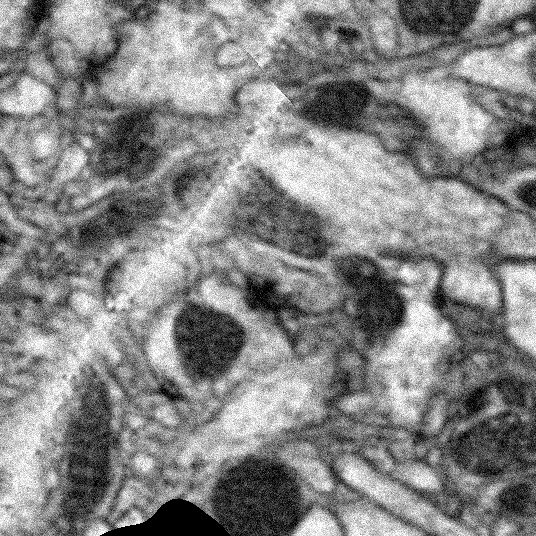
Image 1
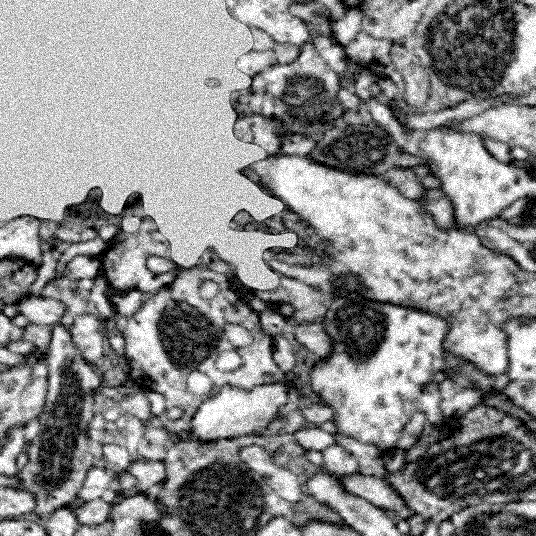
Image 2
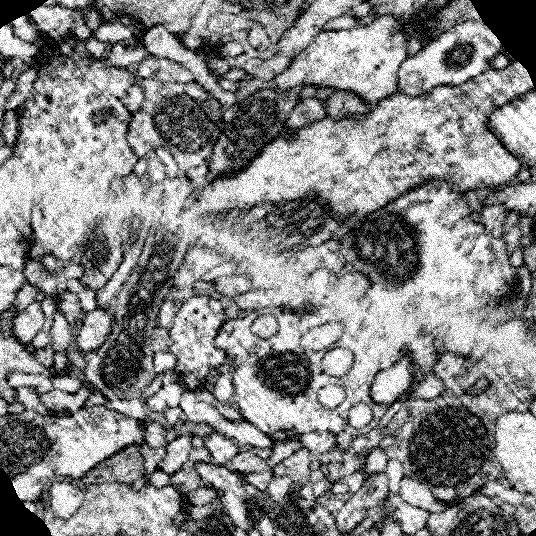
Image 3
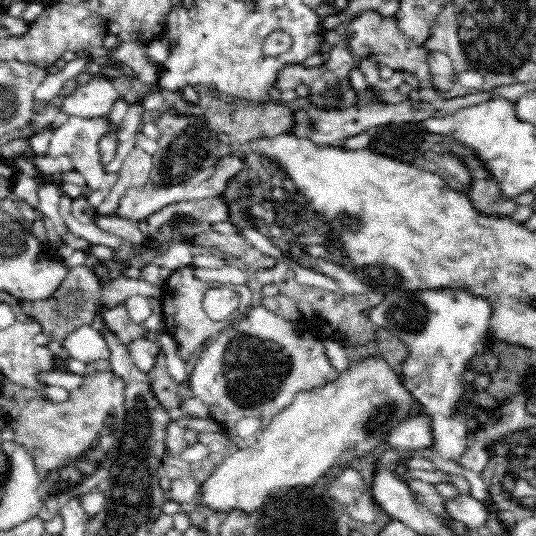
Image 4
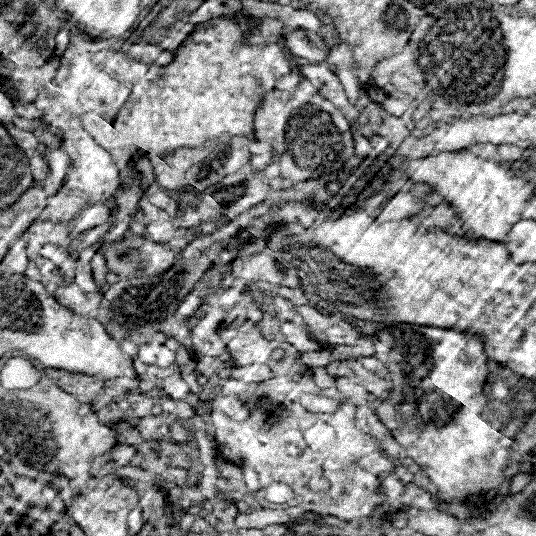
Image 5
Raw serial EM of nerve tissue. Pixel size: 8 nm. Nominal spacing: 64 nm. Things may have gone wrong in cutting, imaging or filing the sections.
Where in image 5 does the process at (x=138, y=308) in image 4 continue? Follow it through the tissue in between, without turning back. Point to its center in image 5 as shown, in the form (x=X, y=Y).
(x=154, y=354)

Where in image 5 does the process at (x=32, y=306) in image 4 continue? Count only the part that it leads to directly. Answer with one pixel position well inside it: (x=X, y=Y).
(x=86, y=389)

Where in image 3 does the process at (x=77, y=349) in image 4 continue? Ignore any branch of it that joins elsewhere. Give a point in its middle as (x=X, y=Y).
(x=177, y=458)

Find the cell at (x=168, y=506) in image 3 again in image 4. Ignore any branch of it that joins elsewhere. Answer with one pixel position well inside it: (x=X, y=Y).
(x=20, y=359)

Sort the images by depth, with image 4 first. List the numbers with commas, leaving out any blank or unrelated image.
4, 1, 2, 3, 5

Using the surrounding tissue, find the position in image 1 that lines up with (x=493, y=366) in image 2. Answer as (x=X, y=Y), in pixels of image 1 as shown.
(x=489, y=309)

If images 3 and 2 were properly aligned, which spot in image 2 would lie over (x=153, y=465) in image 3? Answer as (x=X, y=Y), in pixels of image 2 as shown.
(x=30, y=302)

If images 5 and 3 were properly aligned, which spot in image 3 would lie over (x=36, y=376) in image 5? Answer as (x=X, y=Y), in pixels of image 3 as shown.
(x=80, y=486)

